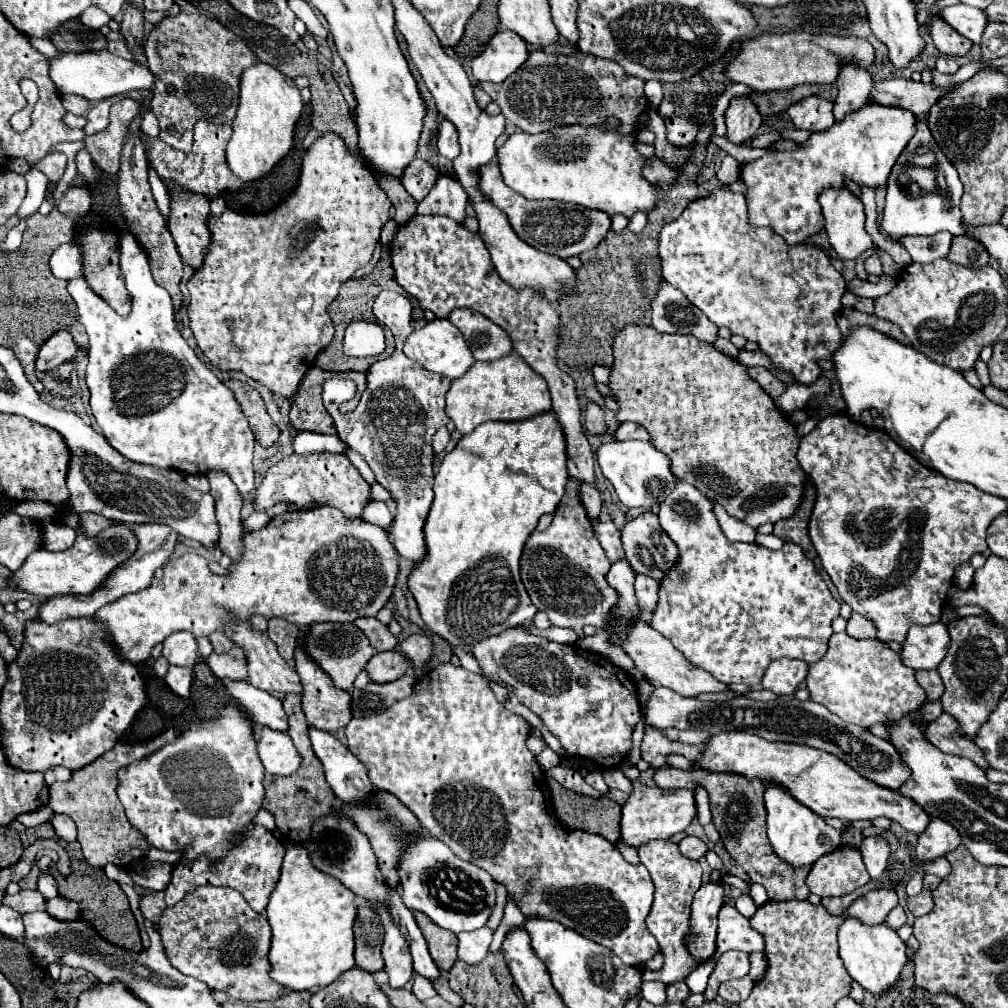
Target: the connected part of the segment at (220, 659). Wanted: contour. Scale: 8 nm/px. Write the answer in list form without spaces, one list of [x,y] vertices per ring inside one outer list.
[[[233,647],[223,655],[211,653],[207,657],[207,665],[219,679],[247,679],[247,665],[243,663],[243,651],[239,651],[239,647]]]

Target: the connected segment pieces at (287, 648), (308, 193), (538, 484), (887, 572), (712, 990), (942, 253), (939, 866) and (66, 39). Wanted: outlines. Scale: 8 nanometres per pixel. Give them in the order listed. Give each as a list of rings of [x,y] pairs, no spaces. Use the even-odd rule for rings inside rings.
[[[269,619],[269,629],[267,633],[271,635],[271,639],[275,639],[275,645],[279,649],[279,653],[285,657],[285,661],[291,665],[293,663],[293,651],[297,645],[297,635],[299,635],[299,627],[291,625],[285,619]]]
[[[323,133],[305,153],[303,157],[303,169],[301,169],[301,177],[299,177],[299,187],[289,195],[287,201],[283,201],[277,209],[269,211],[269,213],[263,213],[263,215],[241,215],[241,213],[235,213],[235,211],[225,211],[221,217],[211,217],[209,219],[209,227],[211,227],[211,233],[213,233],[213,243],[211,243],[211,251],[207,253],[207,259],[203,261],[203,267],[193,275],[193,279],[189,281],[189,295],[191,295],[191,305],[189,305],[189,317],[191,317],[191,329],[193,329],[193,335],[201,347],[201,351],[205,353],[205,357],[215,365],[219,367],[221,371],[241,371],[245,375],[249,375],[251,379],[263,383],[271,393],[277,393],[285,399],[289,399],[305,371],[309,369],[309,365],[313,365],[317,353],[329,345],[329,341],[333,339],[333,323],[331,323],[331,317],[327,313],[329,305],[335,301],[337,293],[339,293],[339,287],[343,281],[351,279],[353,273],[367,265],[373,251],[375,251],[375,245],[379,241],[379,233],[385,225],[385,221],[389,219],[389,205],[391,201],[387,199],[387,193],[379,187],[377,183],[377,175],[373,173],[373,167],[363,159],[363,157],[357,157],[357,155],[351,155],[347,143],[343,141],[341,135],[335,135],[335,133]]]
[[[553,411],[535,415],[531,419],[521,419],[521,421],[507,421],[507,423],[505,421],[487,421],[487,423],[481,423],[469,435],[463,435],[459,439],[457,447],[451,453],[445,455],[445,459],[441,461],[439,471],[435,473],[435,485],[433,485],[435,499],[433,499],[433,505],[431,505],[431,511],[429,511],[427,523],[425,523],[427,557],[423,561],[419,561],[413,567],[413,573],[409,575],[409,591],[413,593],[413,597],[415,597],[417,605],[419,605],[423,621],[427,623],[427,627],[433,633],[443,637],[453,647],[467,647],[467,645],[473,645],[473,643],[485,639],[485,637],[499,635],[505,629],[531,623],[531,619],[535,617],[535,613],[539,609],[535,609],[535,605],[531,603],[531,599],[529,599],[529,595],[527,595],[527,591],[525,591],[525,587],[521,583],[521,577],[519,577],[519,557],[521,557],[521,551],[523,551],[523,545],[525,545],[527,537],[535,531],[539,517],[543,513],[553,513],[557,509],[557,505],[559,505],[559,501],[561,501],[561,497],[565,493],[567,481],[569,481],[569,473],[567,473],[567,443],[565,443],[565,433],[563,433],[561,423],[555,419]]]
[[[845,413],[823,417],[809,435],[801,437],[797,461],[817,489],[809,519],[809,537],[821,565],[837,587],[839,597],[855,613],[873,621],[877,639],[883,643],[903,643],[911,625],[939,621],[947,591],[953,585],[955,567],[987,549],[985,531],[989,523],[1007,511],[1003,499],[981,495],[967,483],[951,483],[951,479],[923,467],[883,429],[855,423]],[[865,575],[881,583],[865,583]]]
[[[727,951],[717,959],[717,967],[709,977],[709,985],[705,989],[705,999],[711,1001],[717,997],[717,989],[723,981],[741,979],[749,973],[749,955],[741,951]]]
[[[941,231],[941,233],[935,233],[935,235],[927,237],[927,239],[923,239],[923,237],[907,237],[907,239],[901,239],[899,243],[909,251],[909,255],[913,257],[915,263],[933,263],[935,259],[947,257],[951,237],[953,237],[951,233]]]
[[[937,857],[937,861],[931,861],[931,863],[921,865],[921,869],[923,869],[925,873],[933,873],[933,875],[937,875],[937,877],[945,877],[945,873],[951,871],[949,867],[951,867],[951,865],[947,863],[945,857]]]
[[[67,21],[55,37],[51,37],[53,45],[61,53],[85,53],[85,51],[103,51],[107,49],[107,39],[101,31],[87,29],[79,21]]]

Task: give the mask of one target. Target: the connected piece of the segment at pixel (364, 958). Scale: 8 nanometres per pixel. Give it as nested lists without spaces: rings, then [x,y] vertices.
[[[367,905],[359,907],[355,919],[355,961],[357,967],[375,973],[383,969],[381,957],[381,943],[383,943],[383,925],[375,911]]]

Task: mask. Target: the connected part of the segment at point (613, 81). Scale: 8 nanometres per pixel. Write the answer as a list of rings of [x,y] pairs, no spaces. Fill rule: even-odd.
[[[537,49],[537,51],[531,51],[527,61],[523,63],[523,67],[519,67],[503,83],[487,81],[487,83],[479,83],[479,85],[491,95],[491,99],[495,103],[499,103],[505,119],[515,123],[525,133],[545,133],[545,131],[553,131],[553,129],[565,127],[565,125],[585,125],[585,127],[603,127],[605,129],[609,125],[609,119],[617,119],[619,135],[631,135],[639,129],[641,117],[649,107],[647,97],[643,93],[643,83],[645,81],[627,75],[623,71],[623,67],[619,67],[619,63],[609,61],[609,59],[601,59],[601,57],[593,57],[593,55],[585,55],[585,53],[577,53],[571,57],[545,55],[543,51]]]

